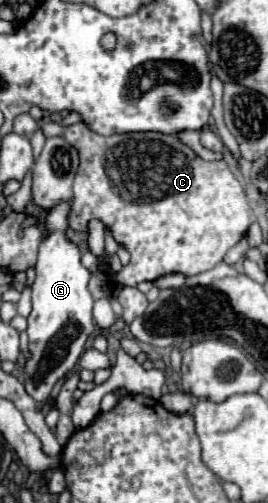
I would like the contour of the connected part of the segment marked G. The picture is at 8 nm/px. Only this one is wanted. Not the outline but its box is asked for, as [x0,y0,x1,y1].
[23,203,93,405]

